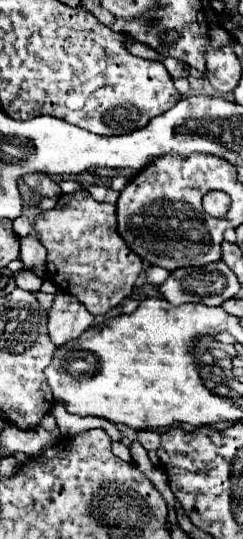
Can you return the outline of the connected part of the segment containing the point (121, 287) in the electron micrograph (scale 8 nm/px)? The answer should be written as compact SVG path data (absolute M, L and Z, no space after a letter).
M86 190L64 194L58 204L36 216L36 232L48 250L48 278L62 290L76 296L90 314L106 314L132 294L134 282L142 274L142 260L118 234L116 206L96 202Z

